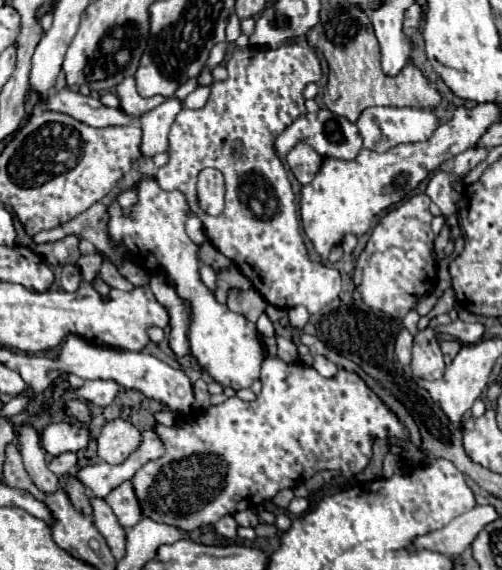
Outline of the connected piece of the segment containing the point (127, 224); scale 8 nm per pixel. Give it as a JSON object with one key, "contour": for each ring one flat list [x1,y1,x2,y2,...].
{"contour":[[143,176,135,184,135,190,137,202,131,206,129,214,123,212,117,200,109,204,107,212,111,244,125,244,133,262,137,262,151,274,163,274,173,284,177,296,191,304,189,340,191,354,197,364,221,386,229,386,233,390,249,388,253,380,259,378,259,368,265,360,263,342,253,322,217,302,215,294,201,282,197,244,193,244,185,234,185,220,189,212,185,194,179,190,161,190,155,178,149,176]]}

